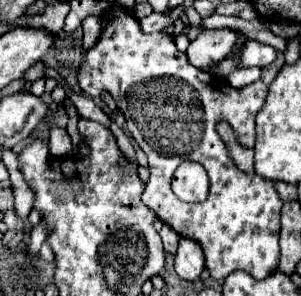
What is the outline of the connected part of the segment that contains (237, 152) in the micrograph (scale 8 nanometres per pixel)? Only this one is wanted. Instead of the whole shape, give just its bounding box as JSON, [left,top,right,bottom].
[218,123,254,173]

